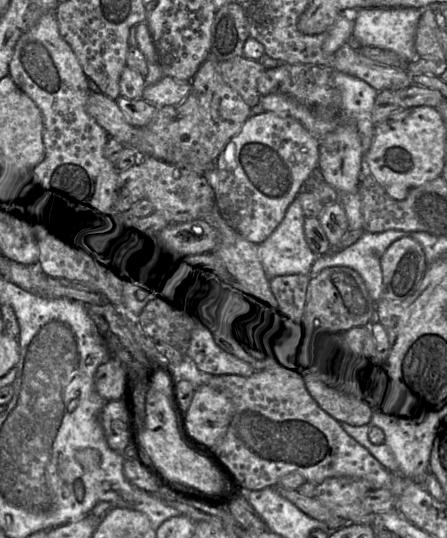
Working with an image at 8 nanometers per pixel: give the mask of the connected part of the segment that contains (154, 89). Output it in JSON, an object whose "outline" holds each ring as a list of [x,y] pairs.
{"outline":[[[163,76],[156,83],[146,85],[141,99],[154,106],[172,106],[180,104],[191,90],[191,81],[176,80]]]}

